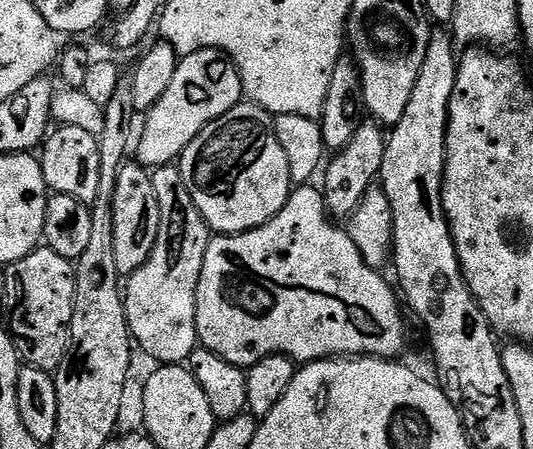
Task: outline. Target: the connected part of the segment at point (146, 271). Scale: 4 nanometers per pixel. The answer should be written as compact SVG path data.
M158 166L152 169L153 185L155 186L155 198L159 198L159 210L161 211L161 225L159 226L159 238L155 242L155 250L151 258L133 275L128 277L123 288L125 297L125 313L129 323L129 335L133 337L136 347L141 348L157 360L158 365L167 364L184 365L189 355L199 347L197 339L197 287L199 286L199 274L203 270L203 258L211 239L211 229L205 223L205 219L199 214L191 194L187 190L187 182L183 182L183 174L177 166Z

